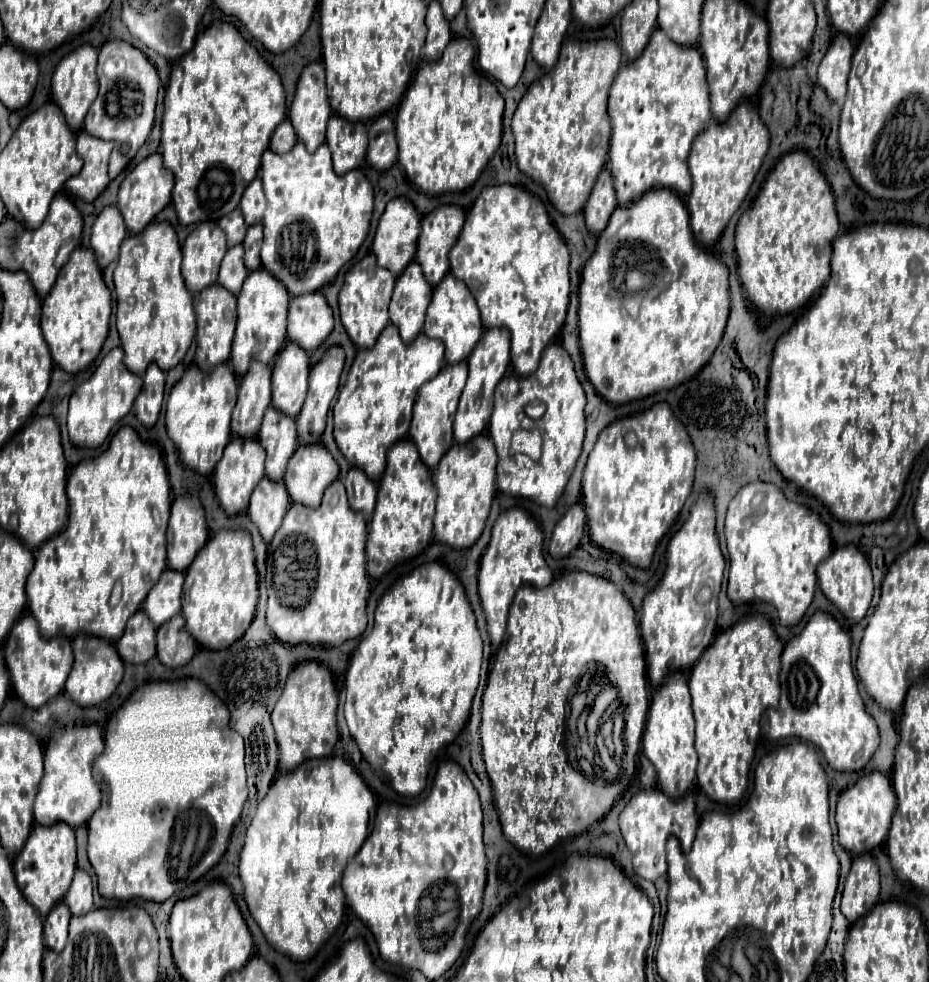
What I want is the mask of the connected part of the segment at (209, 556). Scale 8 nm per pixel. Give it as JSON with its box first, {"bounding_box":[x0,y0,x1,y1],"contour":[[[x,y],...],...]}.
{"bounding_box":[181,530,259,650],"contour":[[[223,530],[213,534],[185,572],[181,614],[195,642],[207,650],[229,648],[247,632],[255,618],[257,600],[259,588],[251,536],[245,530]]]}

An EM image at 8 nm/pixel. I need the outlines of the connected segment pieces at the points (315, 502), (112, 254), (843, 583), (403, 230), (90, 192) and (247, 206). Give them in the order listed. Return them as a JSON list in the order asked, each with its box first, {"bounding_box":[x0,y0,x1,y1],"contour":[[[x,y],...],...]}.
[{"bounding_box":[285,444,339,508],"contour":[[[311,444],[311,448],[299,448],[291,456],[285,472],[285,488],[291,502],[317,508],[321,504],[325,488],[337,480],[339,466],[325,450],[323,444]]]},{"bounding_box":[91,206,129,270],"contour":[[[115,206],[103,208],[91,228],[91,248],[101,270],[105,270],[119,256],[119,246],[127,238],[127,234],[129,232],[125,228],[121,212]]]},{"bounding_box":[817,546,873,622],"contour":[[[843,546],[837,548],[827,560],[823,560],[817,568],[817,580],[823,590],[823,594],[837,606],[837,610],[849,620],[859,622],[869,610],[869,602],[873,598],[873,578],[871,568],[867,564],[867,558],[863,552],[859,552],[855,546]]]},{"bounding_box":[373,198,421,278],"contour":[[[393,198],[387,204],[385,214],[379,220],[379,226],[377,226],[377,232],[375,232],[375,240],[373,240],[373,254],[377,258],[377,264],[387,268],[395,278],[407,268],[407,264],[411,264],[415,260],[419,224],[421,224],[421,216],[417,214],[415,206],[405,198]]]},{"bounding_box":[65,132,113,202],"contour":[[[87,132],[77,134],[77,154],[83,160],[83,170],[65,182],[65,188],[85,202],[93,202],[109,184],[107,162],[113,144],[93,138]]]},{"bounding_box":[239,178,265,226],"contour":[[[255,178],[245,194],[243,194],[243,200],[239,204],[241,208],[241,214],[243,214],[243,220],[247,226],[253,226],[253,224],[259,224],[263,220],[263,210],[265,210],[265,196],[263,196],[263,186],[261,186],[261,180]]]}]

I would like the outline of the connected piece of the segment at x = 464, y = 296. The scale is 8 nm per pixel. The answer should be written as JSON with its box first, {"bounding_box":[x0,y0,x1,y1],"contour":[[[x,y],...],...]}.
{"bounding_box":[423,274,483,364],"contour":[[[447,274],[443,278],[443,284],[439,284],[439,288],[433,290],[433,300],[431,300],[429,310],[427,310],[427,320],[425,320],[423,332],[429,338],[443,340],[447,364],[465,362],[469,358],[471,350],[475,348],[475,344],[479,342],[479,338],[483,334],[479,310],[475,308],[475,300],[473,300],[469,288],[465,284],[459,284],[459,280],[455,280],[455,276]]]}

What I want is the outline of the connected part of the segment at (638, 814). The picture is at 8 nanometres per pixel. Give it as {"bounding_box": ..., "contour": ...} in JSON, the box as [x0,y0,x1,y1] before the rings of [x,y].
{"bounding_box":[619,790,699,882],"contour":[[[641,790],[631,798],[629,806],[625,806],[625,810],[621,812],[619,826],[621,826],[621,834],[623,834],[627,848],[633,852],[633,870],[641,878],[655,882],[657,878],[667,874],[665,844],[667,844],[669,836],[675,836],[679,840],[683,852],[691,850],[695,830],[699,826],[693,794],[687,794],[681,800],[673,800],[673,798],[665,796],[661,790]]]}

